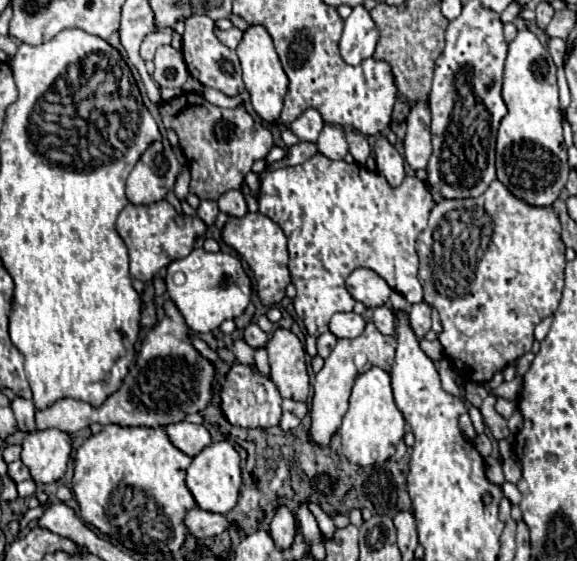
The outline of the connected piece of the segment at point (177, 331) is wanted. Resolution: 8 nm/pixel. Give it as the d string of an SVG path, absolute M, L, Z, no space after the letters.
M170 298L164 302L164 318L148 332L148 336L142 340L142 348L136 356L136 366L132 368L132 372L124 378L122 386L110 394L100 406L92 406L74 398L62 398L58 402L54 402L52 406L44 408L44 410L36 410L36 428L34 430L48 430L48 428L58 428L64 430L68 434L74 434L78 430L82 430L84 426L90 426L92 422L98 424L120 424L120 426L150 426L150 428L166 428L170 424L176 422L184 422L188 414L196 414L208 408L208 404L212 402L212 396L216 392L216 370L214 364L208 358L200 358L200 352L194 348L192 344L192 336L190 336L190 328L184 322L184 316L178 312L176 304L170 302Z

